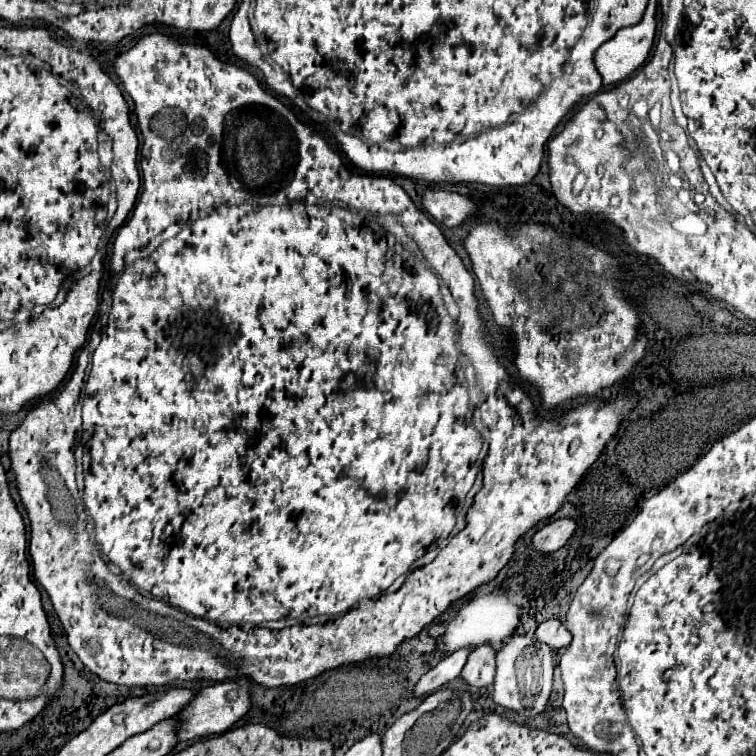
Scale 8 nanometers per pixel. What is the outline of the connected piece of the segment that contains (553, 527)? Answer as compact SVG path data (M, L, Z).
M562 518L562 520L554 520L550 524L546 524L542 530L538 530L534 534L532 546L544 554L556 552L560 550L576 532L578 524L572 518Z

